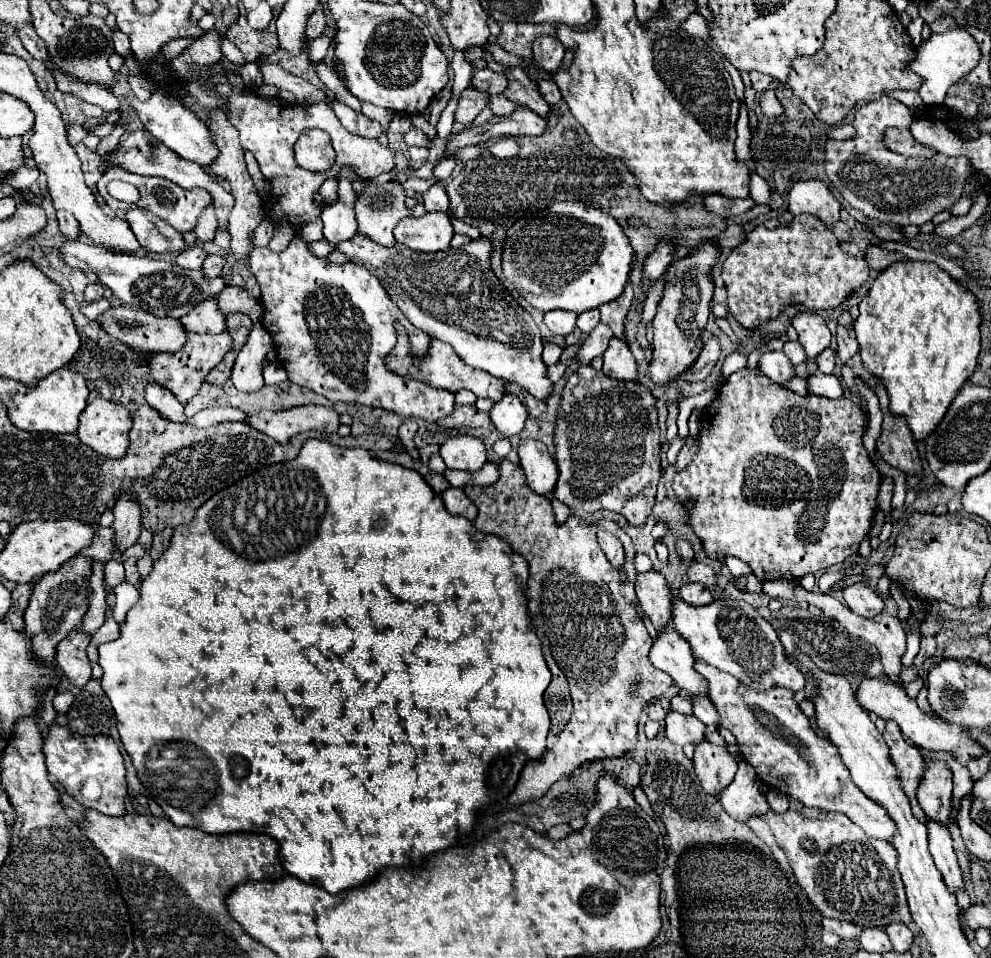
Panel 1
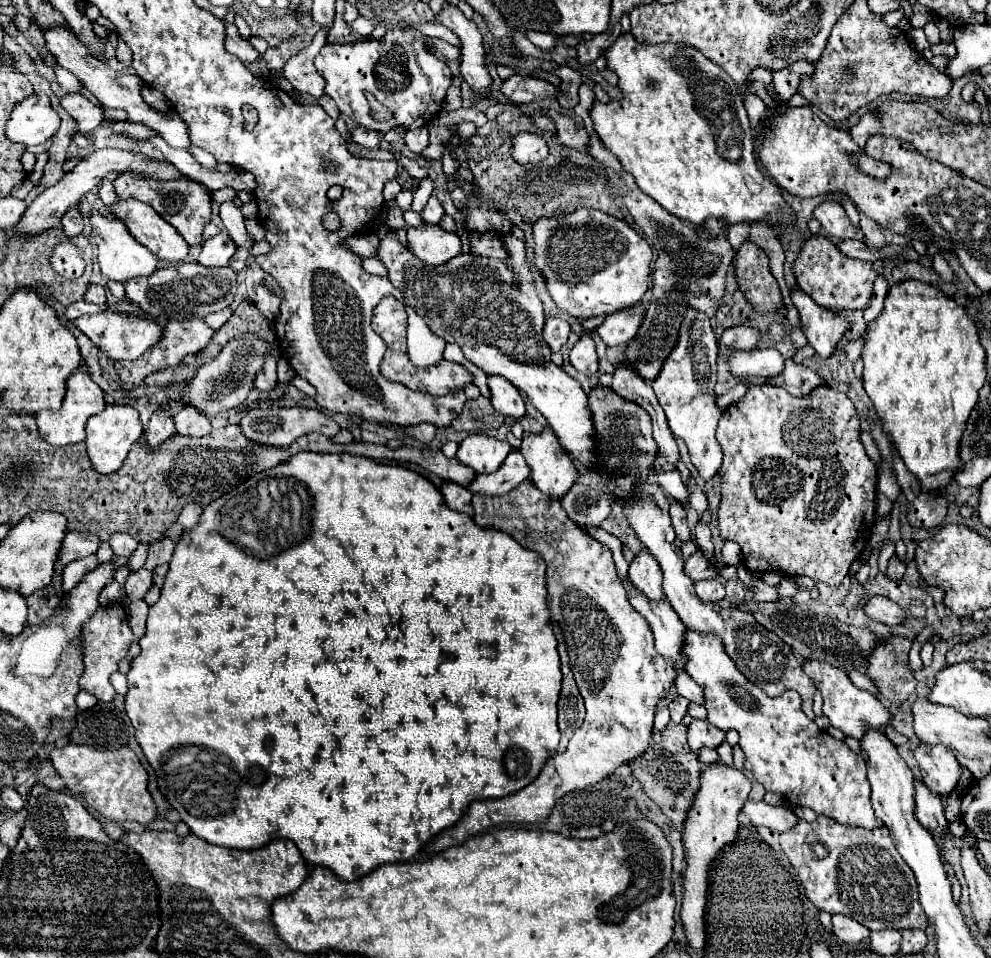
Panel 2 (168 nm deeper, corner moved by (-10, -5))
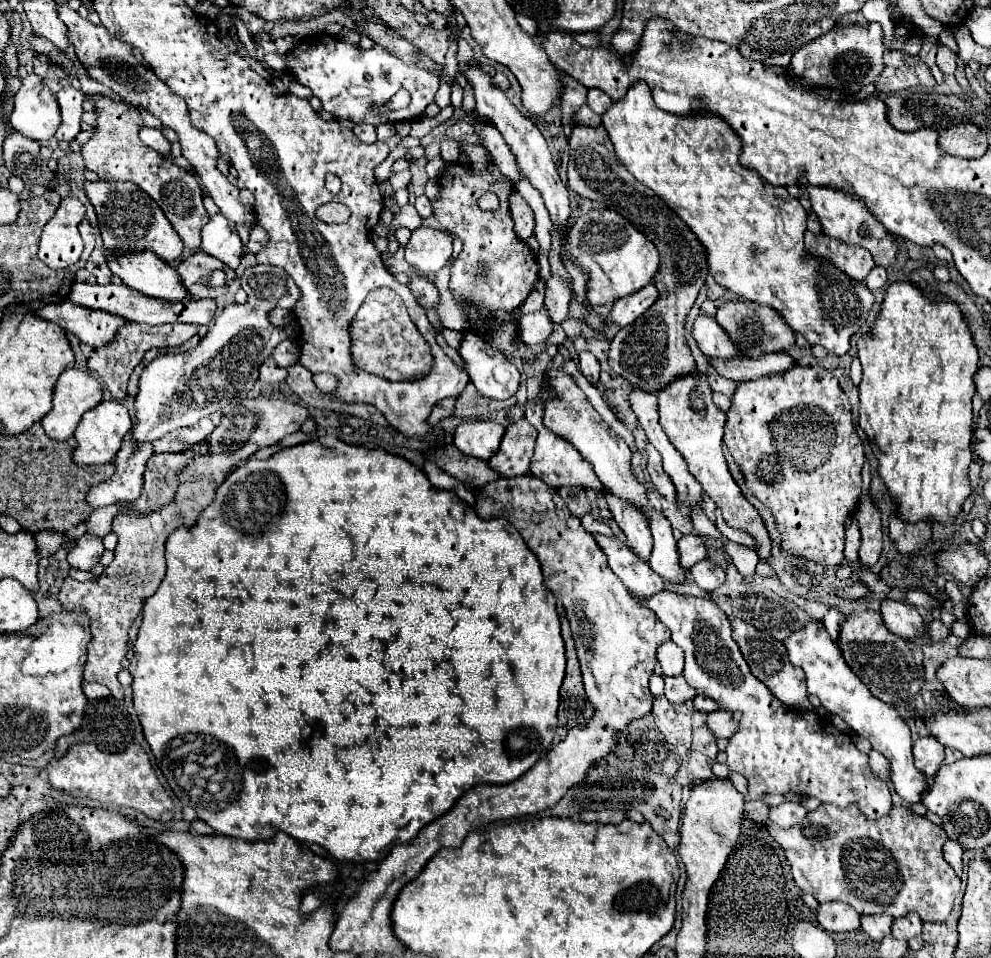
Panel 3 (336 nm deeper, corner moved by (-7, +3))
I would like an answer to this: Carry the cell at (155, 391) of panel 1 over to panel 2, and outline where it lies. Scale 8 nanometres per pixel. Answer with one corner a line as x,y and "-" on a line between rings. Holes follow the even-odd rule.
164,408
162,412
154,412
148,428
142,434
142,440
150,444
150,450
160,450
160,446
174,434
174,420
170,408

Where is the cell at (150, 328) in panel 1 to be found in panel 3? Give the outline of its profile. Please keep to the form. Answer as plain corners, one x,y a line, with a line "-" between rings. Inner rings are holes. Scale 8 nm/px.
69,300
57,302
57,304
47,304
47,306
39,308
37,314
45,320
57,322
63,330
75,334
81,342
85,342
93,348
103,348
109,342
113,342
113,338
117,338
119,328
127,324
127,320
121,316
83,308

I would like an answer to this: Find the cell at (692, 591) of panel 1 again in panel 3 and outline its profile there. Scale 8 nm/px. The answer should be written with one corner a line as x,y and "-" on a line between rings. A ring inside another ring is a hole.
703,560
697,562
691,570
689,570
691,578
697,582
699,588
703,590
715,590
725,582
725,572
721,566
713,564
711,560

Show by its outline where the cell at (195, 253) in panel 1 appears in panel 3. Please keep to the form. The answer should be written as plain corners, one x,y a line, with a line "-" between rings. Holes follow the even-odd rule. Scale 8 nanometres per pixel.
215,214
201,230
201,250
209,256
219,258
221,262
229,264
229,268
239,266
241,258
241,238
235,232
235,224
229,222
225,216

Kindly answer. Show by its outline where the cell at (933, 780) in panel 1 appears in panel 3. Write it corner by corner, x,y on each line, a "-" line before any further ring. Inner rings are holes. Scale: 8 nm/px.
923,736
913,744
913,756
915,756
915,766
919,766
929,780
933,780
945,758
945,748
931,736

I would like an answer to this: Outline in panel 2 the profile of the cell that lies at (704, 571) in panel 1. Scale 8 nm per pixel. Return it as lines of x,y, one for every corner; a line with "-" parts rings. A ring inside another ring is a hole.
696,550
686,562
684,562
684,572
694,580
710,580
716,576
716,568
702,556
700,550

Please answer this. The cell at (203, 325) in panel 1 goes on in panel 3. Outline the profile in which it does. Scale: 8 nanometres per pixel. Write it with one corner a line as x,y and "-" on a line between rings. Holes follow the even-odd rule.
125,324
125,328
119,330
119,338
115,338
109,346
93,350
87,366
91,372
99,374
103,382
107,382
107,388
111,390
113,398
127,396
127,382
133,372
133,368
141,362
143,354
151,348
175,348
187,342
191,336
195,336
199,330
197,324
163,324
163,326
149,326
149,324

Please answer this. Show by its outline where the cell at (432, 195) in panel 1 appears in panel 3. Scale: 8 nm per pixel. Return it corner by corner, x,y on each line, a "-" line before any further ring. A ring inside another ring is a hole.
417,196
415,198
415,208
423,218
429,218
433,214
433,206
431,206
431,200
427,196

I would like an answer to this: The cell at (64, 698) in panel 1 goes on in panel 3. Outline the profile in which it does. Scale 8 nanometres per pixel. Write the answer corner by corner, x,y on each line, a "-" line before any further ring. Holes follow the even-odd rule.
83,682
83,692
89,700
99,700
99,698
107,698
109,696
109,690
103,686
103,684
89,684
89,682

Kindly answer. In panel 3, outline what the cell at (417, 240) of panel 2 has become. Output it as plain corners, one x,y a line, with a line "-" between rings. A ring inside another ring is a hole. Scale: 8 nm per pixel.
417,228
405,246
405,260
427,276
435,276
449,260
453,238
437,228

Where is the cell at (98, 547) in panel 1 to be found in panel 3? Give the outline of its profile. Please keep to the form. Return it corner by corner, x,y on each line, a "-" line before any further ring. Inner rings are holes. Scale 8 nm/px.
41,530
41,532
35,534
35,538
37,538
39,554
45,556
45,558
53,556
53,554
67,542
65,536
63,536
63,534
57,534
55,530

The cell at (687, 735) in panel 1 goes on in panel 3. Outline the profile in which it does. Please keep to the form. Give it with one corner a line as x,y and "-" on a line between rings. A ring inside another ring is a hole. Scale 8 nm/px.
715,710
707,714
707,728
711,730
711,734
715,738
731,738
737,730
737,722
733,720
733,716
725,710

